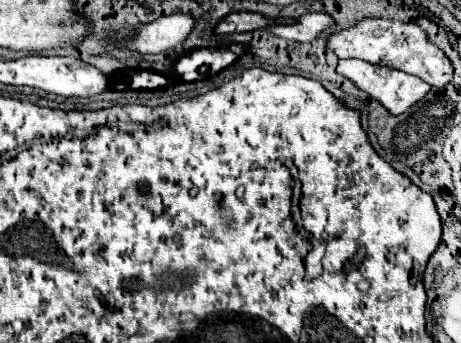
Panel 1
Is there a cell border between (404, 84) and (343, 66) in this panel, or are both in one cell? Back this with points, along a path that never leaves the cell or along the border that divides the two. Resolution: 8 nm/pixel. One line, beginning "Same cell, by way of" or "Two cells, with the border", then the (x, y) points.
Same cell, by way of (404, 77), (385, 89)

